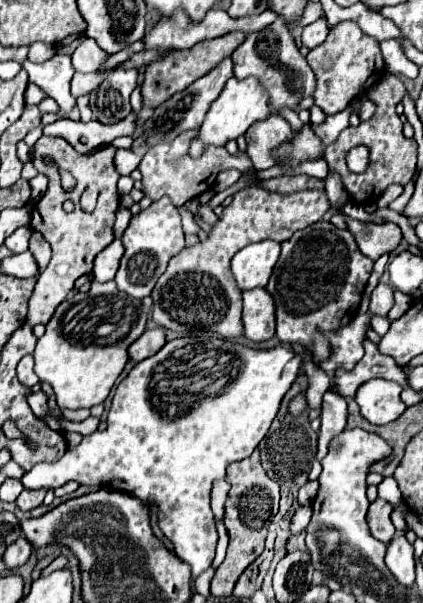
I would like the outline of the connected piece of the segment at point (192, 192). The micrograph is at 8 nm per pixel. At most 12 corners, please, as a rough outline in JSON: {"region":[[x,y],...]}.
{"region":[[199,130],[159,142],[139,164],[145,194],[179,208],[207,192],[219,172],[253,170],[245,152],[207,146]]}

